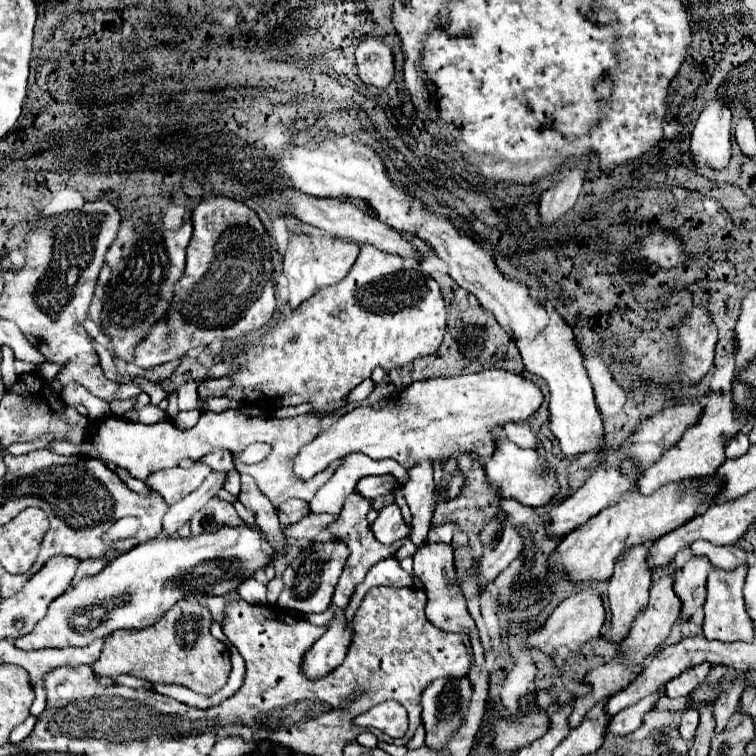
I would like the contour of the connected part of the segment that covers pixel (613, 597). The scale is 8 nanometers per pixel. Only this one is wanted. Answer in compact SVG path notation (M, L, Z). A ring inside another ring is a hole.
M648 541L644 545L636 545L632 549L628 549L626 553L622 553L622 557L618 559L618 563L614 567L614 575L608 581L610 629L604 635L604 639L608 639L610 643L620 643L630 633L636 615L642 613L644 607L646 607L646 603L648 603L648 591L650 591L650 575L652 575L652 571L648 569L646 555L648 555L648 547L650 545L652 545L652 541Z

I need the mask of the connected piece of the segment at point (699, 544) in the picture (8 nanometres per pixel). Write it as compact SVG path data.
M694 541L694 545L690 549L692 549L694 555L706 555L710 559L712 567L716 567L716 569L734 571L740 565L750 565L750 557L734 545L716 547L716 545L706 543L706 541Z

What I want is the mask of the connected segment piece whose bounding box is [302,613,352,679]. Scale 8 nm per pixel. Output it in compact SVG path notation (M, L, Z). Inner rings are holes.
M336 613L328 625L328 631L304 653L302 673L310 679L320 679L322 675L334 671L348 653L350 637L350 623L346 623L344 613Z

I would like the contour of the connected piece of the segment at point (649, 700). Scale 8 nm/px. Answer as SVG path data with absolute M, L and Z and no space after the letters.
M654 693L654 695L650 695L650 697L644 697L644 699L638 701L636 705L632 705L632 707L620 711L618 715L614 715L614 717L610 719L610 727L606 727L606 737L608 737L608 735L618 735L618 737L622 737L622 735L628 735L628 733L632 733L634 729L638 729L638 727L642 725L644 713L652 711L652 707L654 707L656 701L658 701L658 693Z

